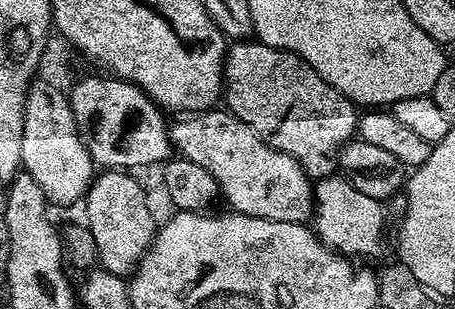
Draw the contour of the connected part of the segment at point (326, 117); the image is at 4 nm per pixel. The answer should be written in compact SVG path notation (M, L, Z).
M233 41L225 53L223 103L239 121L243 121L267 145L295 157L310 180L327 179L338 170L337 156L345 144L357 135L358 108L346 95L336 91L305 59L260 41Z

